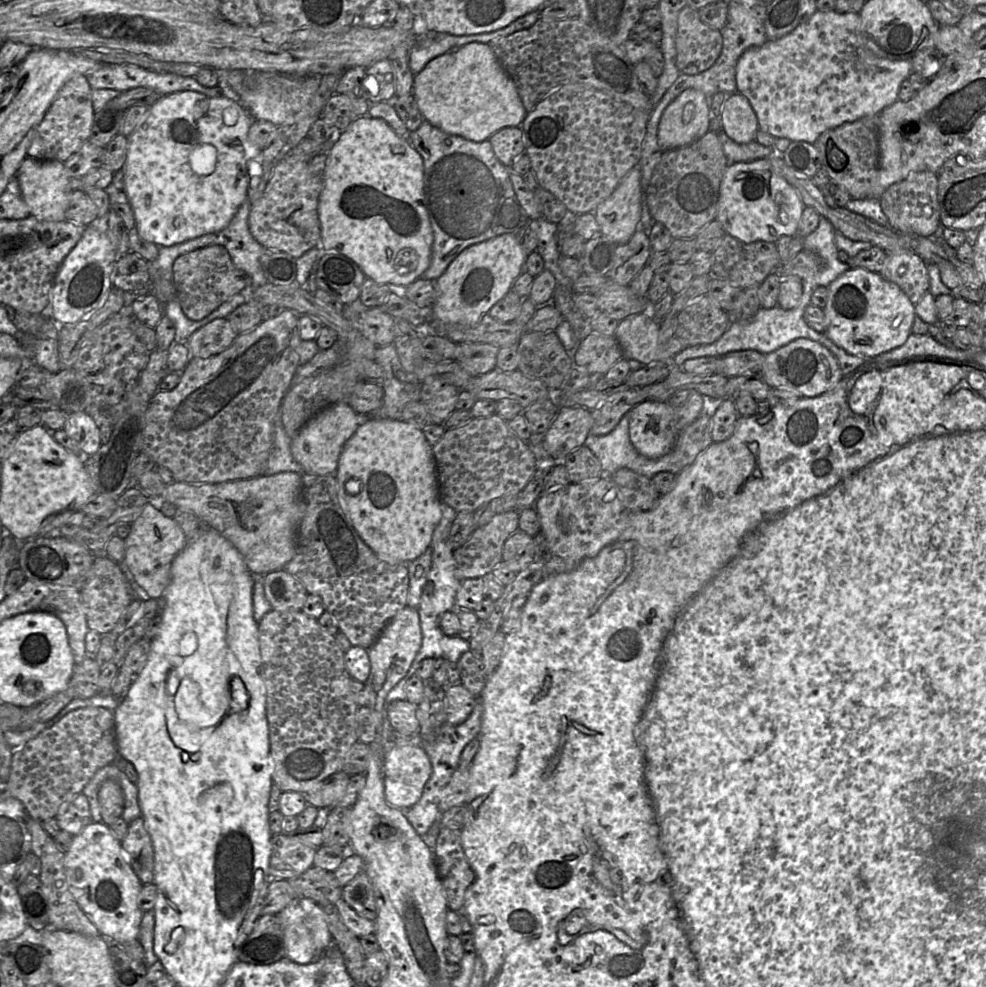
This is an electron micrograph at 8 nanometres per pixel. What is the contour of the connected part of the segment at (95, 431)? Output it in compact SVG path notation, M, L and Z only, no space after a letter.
M85 411L68 414L64 428L77 442L83 456L95 454L102 445L100 428Z

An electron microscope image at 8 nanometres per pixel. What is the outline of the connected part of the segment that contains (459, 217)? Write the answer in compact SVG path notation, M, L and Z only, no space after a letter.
M423 120L416 130L410 131L409 141L423 160L425 203L433 231L431 262L420 278L436 280L465 248L501 234L516 232L529 223L513 190L510 170L498 160L488 139L481 142L467 140L443 132Z

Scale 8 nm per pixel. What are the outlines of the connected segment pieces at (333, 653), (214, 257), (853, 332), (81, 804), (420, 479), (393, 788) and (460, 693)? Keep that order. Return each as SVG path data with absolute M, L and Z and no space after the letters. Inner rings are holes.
M272 609L258 623L258 635L262 659L260 675L266 688L270 754L274 762L272 781L282 792L307 794L327 777L342 771L346 754L358 741L356 713L359 706L353 700L344 652L334 636L301 611Z
M220 245L199 248L179 256L173 263L172 272L176 299L184 314L194 321L204 319L251 284L249 274L237 269L227 249Z
M850 268L828 286L828 300L823 310L826 336L846 352L867 359L901 346L912 334L915 318L915 305L896 284L864 268Z
M83 792L75 795L69 802L63 803L55 819L60 830L73 836L92 822L90 805Z
M370 418L359 425L342 448L335 472L338 499L353 527L381 561L389 564L408 564L421 556L430 546L432 535L440 522L440 494L433 447L421 429L397 419ZM356 479L361 483L357 494L346 490L346 483Z
M420 744L390 747L383 763L384 794L388 804L404 811L415 805L431 773L430 758Z
M462 684L446 687L445 722L457 726L462 724L471 714L477 701Z

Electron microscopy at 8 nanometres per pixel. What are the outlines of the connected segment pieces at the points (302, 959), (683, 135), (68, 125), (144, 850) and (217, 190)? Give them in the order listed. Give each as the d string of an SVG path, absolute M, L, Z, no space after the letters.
M299 897L277 914L284 938L285 956L298 964L308 964L323 955L332 943L324 909L313 900Z
M689 88L664 110L657 139L662 152L687 146L709 131L710 109L703 92Z
M82 74L74 75L62 86L35 130L27 150L28 157L65 162L90 139L95 115L92 91L88 80Z
M141 816L128 824L121 846L140 882L143 885L154 883L154 850Z
M179 91L161 97L149 107L141 124L128 137L124 191L133 209L139 235L160 246L172 246L225 229L247 200L249 162L262 152L250 139L252 117L240 103L221 95L209 97Z

